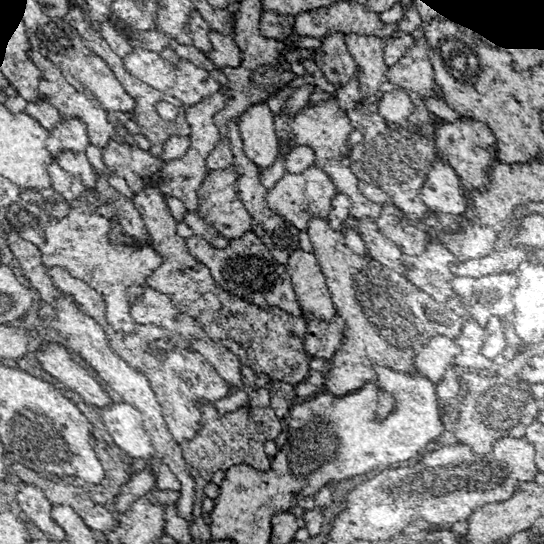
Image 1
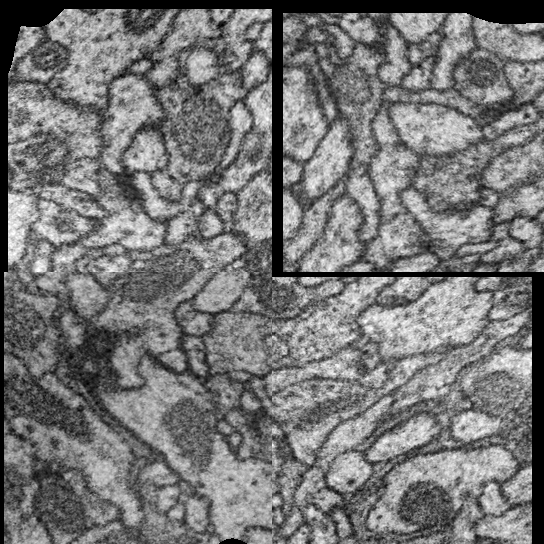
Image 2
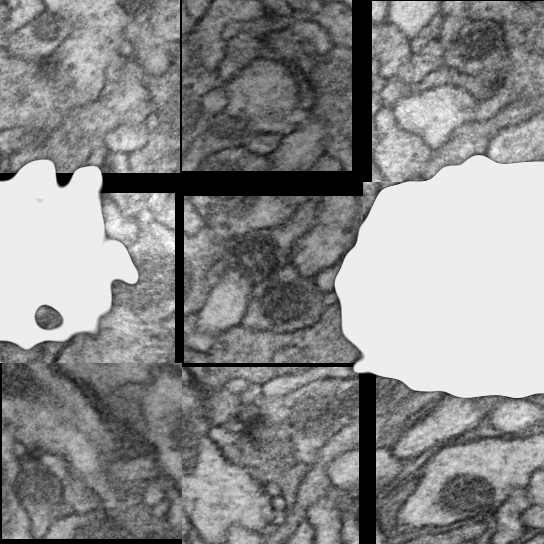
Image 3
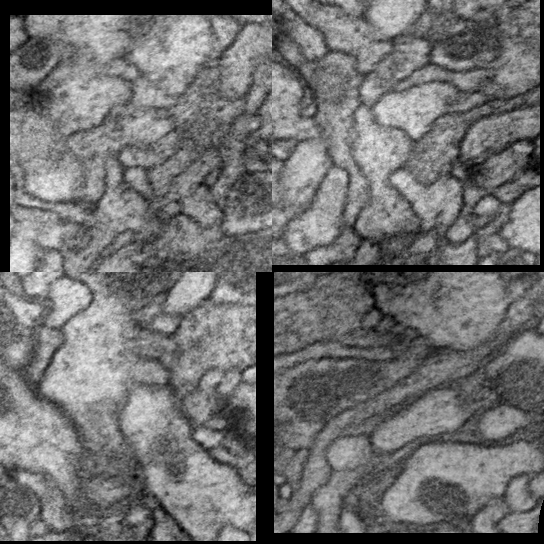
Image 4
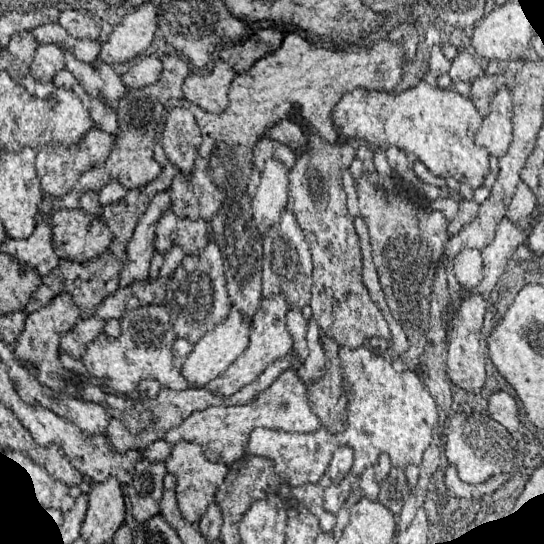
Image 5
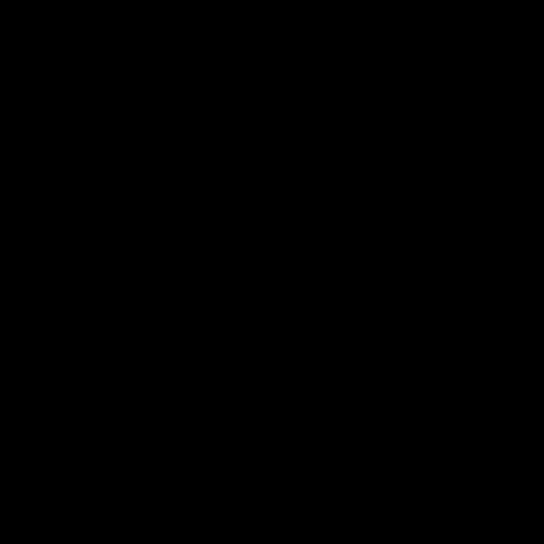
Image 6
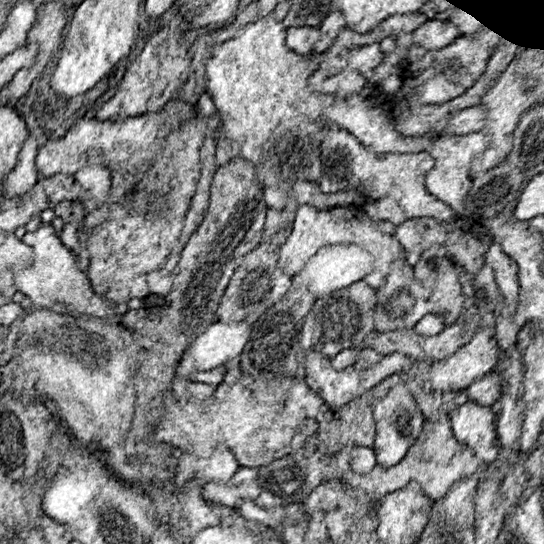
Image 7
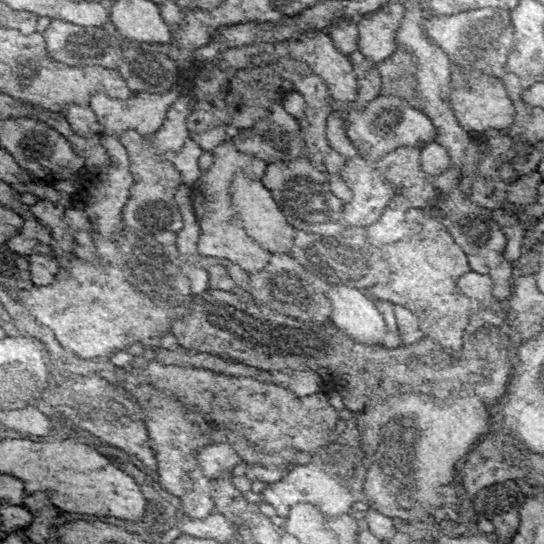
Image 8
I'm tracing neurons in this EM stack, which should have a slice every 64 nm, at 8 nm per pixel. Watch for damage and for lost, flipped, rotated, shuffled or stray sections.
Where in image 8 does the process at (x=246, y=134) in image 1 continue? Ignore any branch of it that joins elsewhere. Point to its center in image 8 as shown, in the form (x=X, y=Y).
(x=265, y=224)

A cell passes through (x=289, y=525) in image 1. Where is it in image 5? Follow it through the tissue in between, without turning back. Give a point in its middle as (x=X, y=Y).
(x=463, y=66)

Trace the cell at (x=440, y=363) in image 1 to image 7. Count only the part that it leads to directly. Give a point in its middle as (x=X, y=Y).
(x=217, y=467)

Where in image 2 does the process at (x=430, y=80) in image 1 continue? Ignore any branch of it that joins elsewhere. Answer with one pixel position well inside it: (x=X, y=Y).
(x=191, y=24)

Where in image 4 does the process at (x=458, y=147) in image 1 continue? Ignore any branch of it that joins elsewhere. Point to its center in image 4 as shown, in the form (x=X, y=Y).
(x=123, y=127)

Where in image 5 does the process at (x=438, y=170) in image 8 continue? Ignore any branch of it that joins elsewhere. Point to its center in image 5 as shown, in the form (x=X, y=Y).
(x=89, y=200)

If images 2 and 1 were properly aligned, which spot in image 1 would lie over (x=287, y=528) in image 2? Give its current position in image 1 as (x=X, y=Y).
(x=192, y=517)

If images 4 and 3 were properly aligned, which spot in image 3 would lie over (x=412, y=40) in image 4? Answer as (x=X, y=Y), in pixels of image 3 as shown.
(x=427, y=41)

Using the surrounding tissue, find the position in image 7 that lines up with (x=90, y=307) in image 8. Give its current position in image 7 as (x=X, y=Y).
(x=257, y=80)

